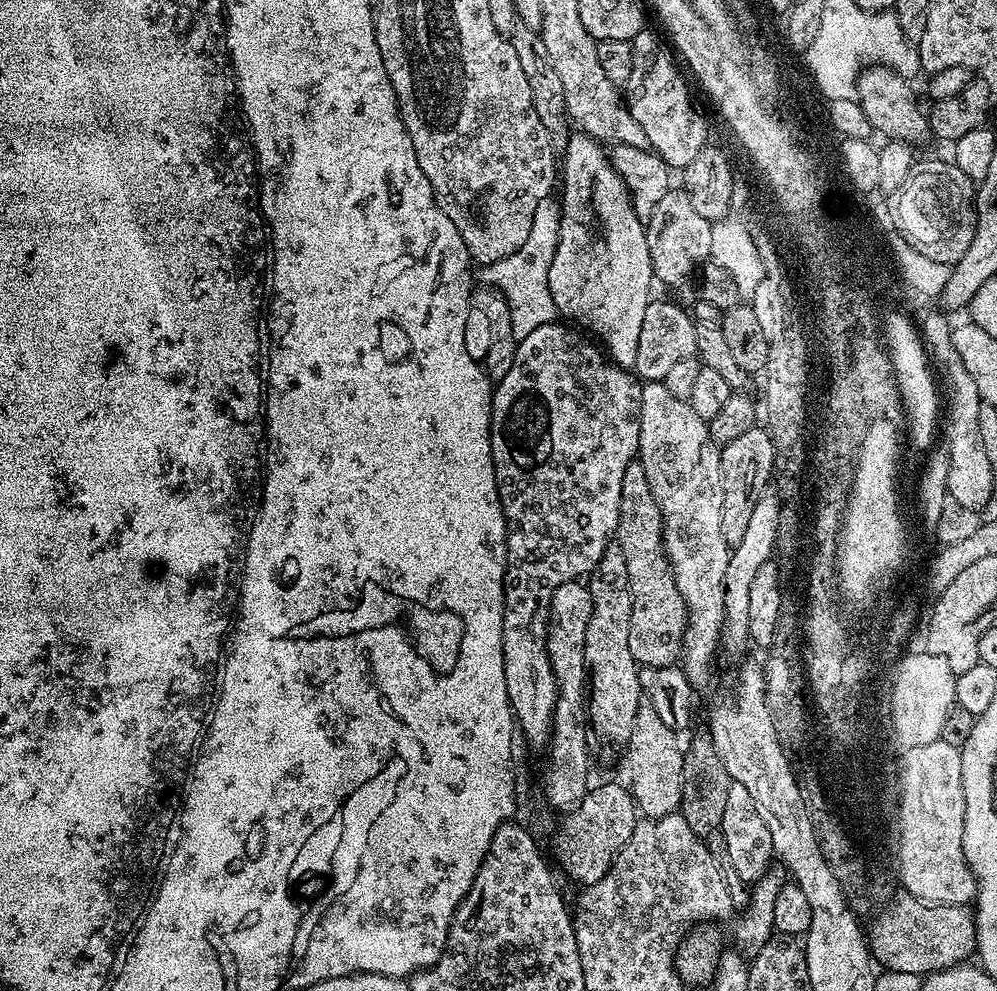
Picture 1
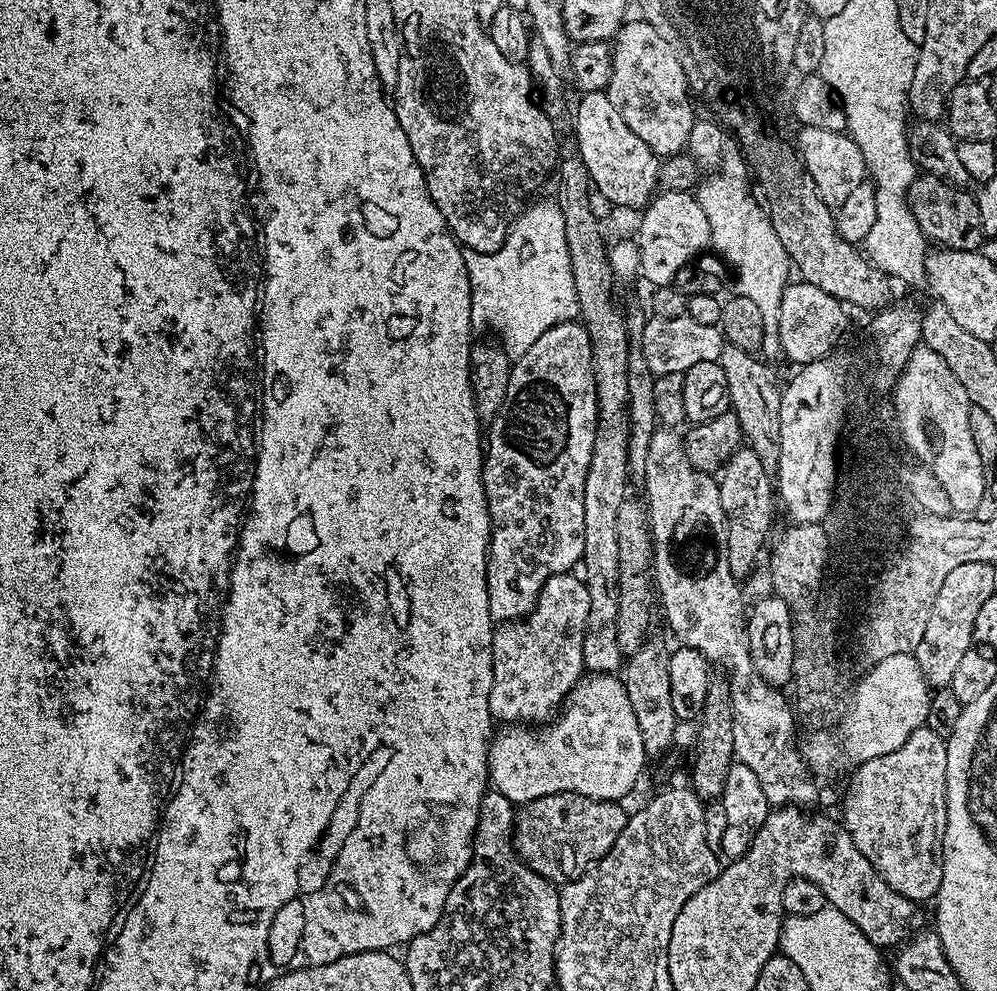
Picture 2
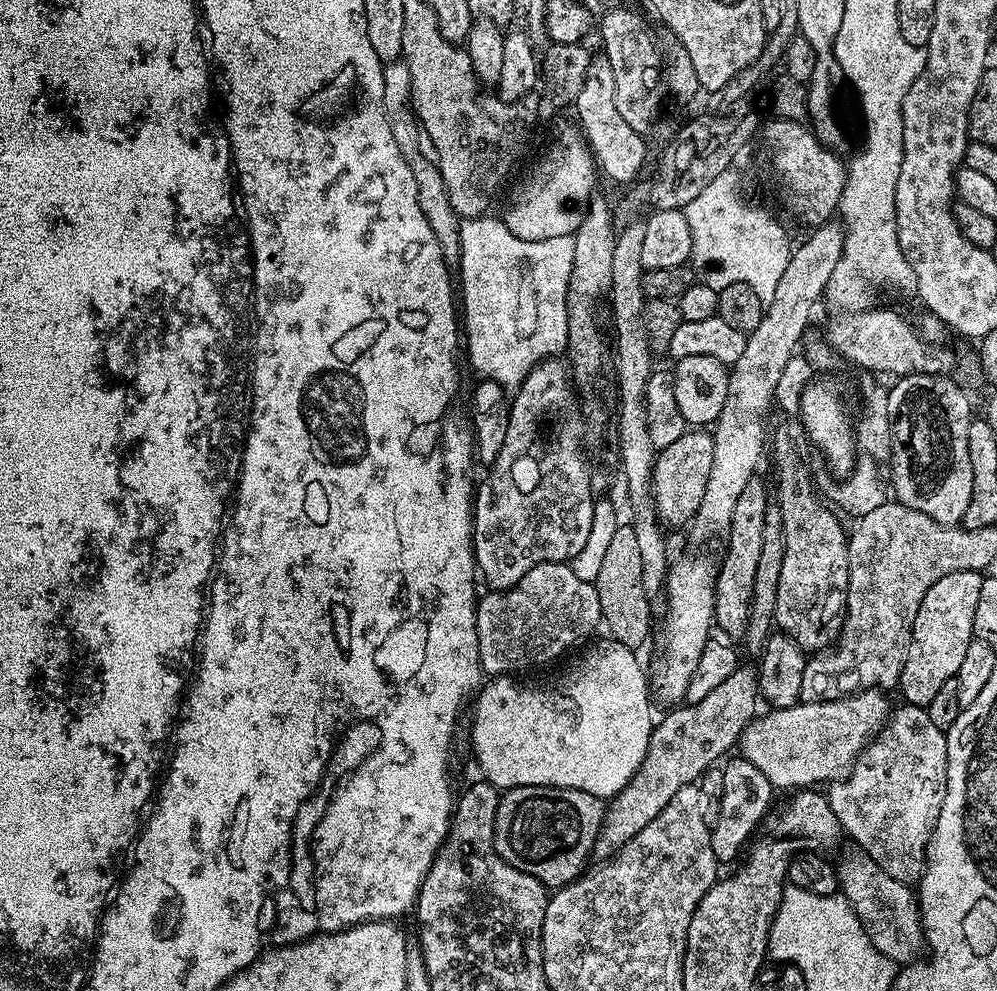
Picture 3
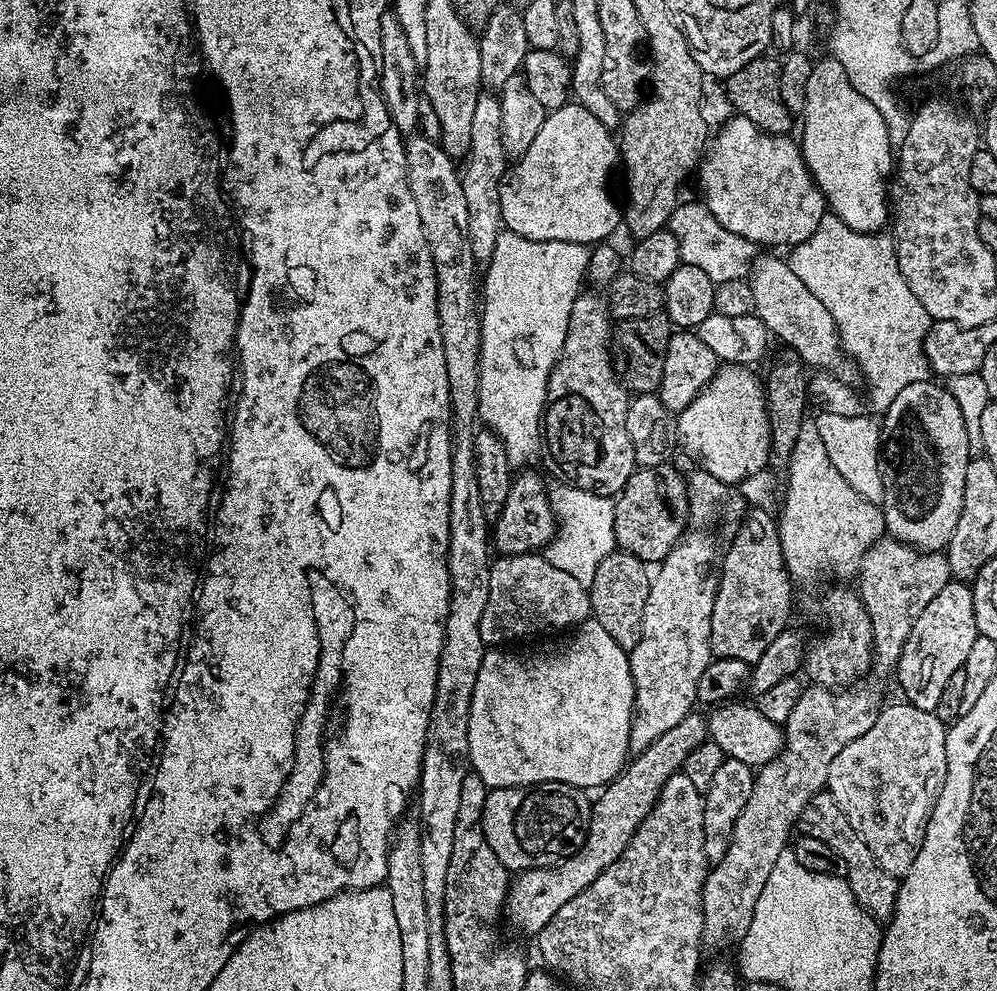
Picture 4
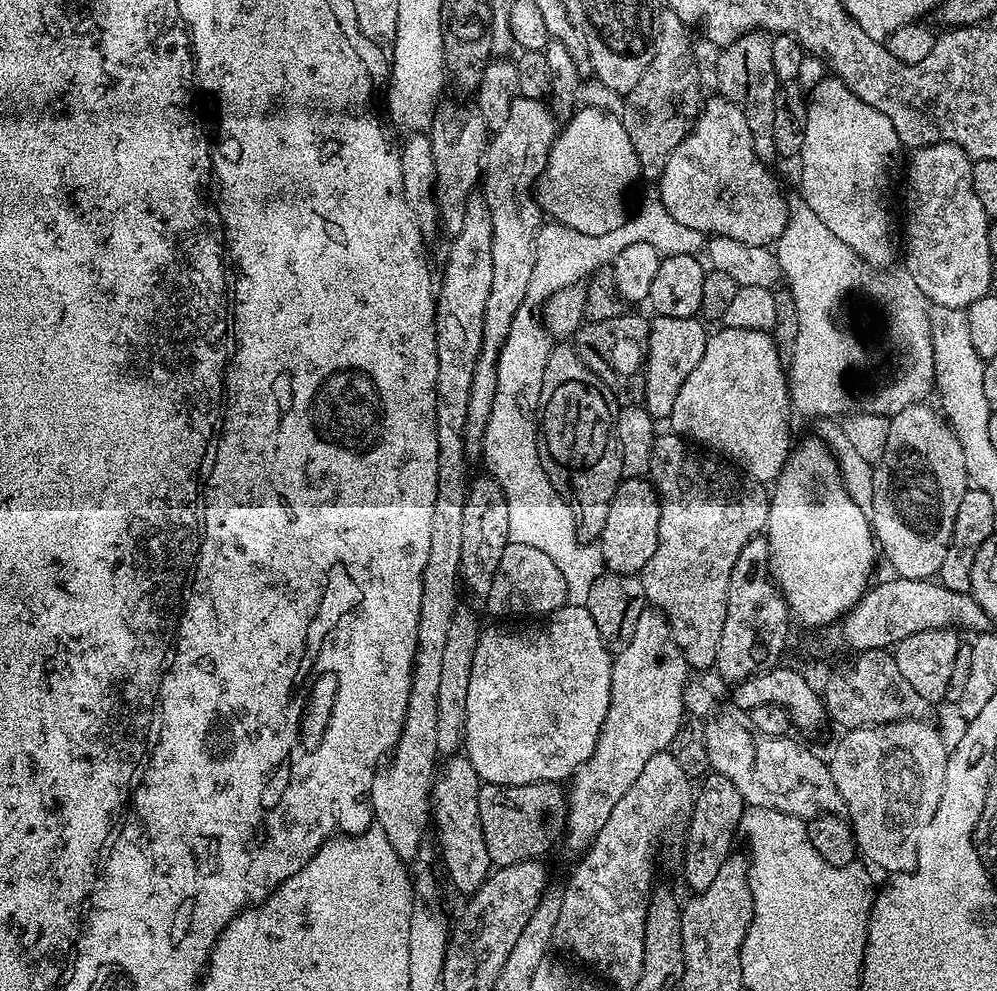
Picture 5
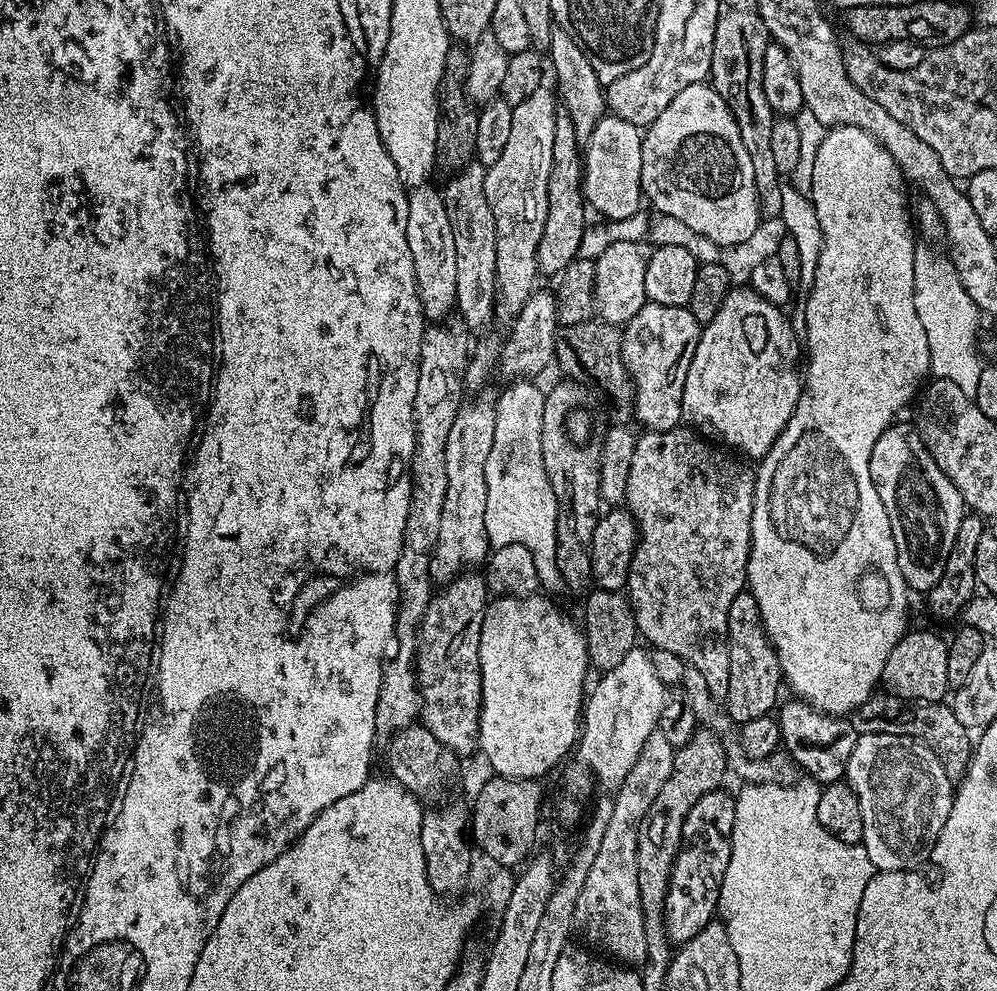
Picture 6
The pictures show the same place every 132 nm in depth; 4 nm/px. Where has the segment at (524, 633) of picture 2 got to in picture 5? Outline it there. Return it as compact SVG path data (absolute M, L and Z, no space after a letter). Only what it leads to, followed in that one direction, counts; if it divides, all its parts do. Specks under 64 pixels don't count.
M509 542L502 550L498 570L494 570L490 590L486 597L488 608L496 616L524 616L520 618L543 618L549 612L556 612L568 603L566 578L558 566L550 562L547 554L535 546L522 546Z

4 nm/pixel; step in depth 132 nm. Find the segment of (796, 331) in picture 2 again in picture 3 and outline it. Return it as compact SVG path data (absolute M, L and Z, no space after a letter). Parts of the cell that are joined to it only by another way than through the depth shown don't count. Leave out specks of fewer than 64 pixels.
M873 306L863 312L849 312L837 315L837 320L828 328L826 341L837 357L846 359L865 368L865 373L885 372L891 378L913 376L925 372L931 376L947 373L952 364L952 352L948 348L939 348L936 344L927 344L916 333L916 328L908 320L903 320L892 308Z

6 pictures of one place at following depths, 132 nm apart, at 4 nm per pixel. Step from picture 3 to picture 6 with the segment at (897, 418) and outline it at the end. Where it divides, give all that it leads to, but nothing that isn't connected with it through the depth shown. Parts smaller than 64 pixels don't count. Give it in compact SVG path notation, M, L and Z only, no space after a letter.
M894 422L874 442L874 450L870 454L870 478L874 482L874 490L878 490L878 498L886 508L886 518L890 520L890 530L894 536L898 570L913 593L926 594L942 578L942 570L946 566L946 558L954 546L954 538L958 534L958 526L966 515L966 505L958 494L954 482L946 478L944 471L934 462L934 458L926 450L922 438L911 423Z

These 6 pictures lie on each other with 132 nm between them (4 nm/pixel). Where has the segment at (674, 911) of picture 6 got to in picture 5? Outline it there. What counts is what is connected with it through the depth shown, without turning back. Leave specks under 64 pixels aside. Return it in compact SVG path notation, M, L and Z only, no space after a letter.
M709 774L703 777L701 786L699 785L698 791L694 796L694 803L690 809L690 815L687 817L688 820L688 841L684 844L684 880L686 883L692 887L691 891L693 893L701 892L702 890L706 890L706 886L710 886L710 882L714 882L714 878L718 878L718 870L722 870L722 862L726 862L726 858L730 855L733 855L734 848L732 848L732 843L735 842L736 836L738 840L738 833L740 832L740 820L744 817L746 811L746 805L744 799L742 798L742 794L738 794L738 789L734 787L734 782L730 782L730 778L722 778L717 774Z

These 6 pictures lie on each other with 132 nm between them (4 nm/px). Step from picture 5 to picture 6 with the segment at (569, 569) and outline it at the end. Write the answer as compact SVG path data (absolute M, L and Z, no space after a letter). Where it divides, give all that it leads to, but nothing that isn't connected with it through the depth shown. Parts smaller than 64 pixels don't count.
M521 378L507 385L508 389L495 401L496 421L494 422L494 450L486 458L486 534L488 543L493 549L511 544L521 544L530 550L539 561L541 573L551 574L552 584L558 590L564 588L562 574L558 574L556 561L556 523L560 513L560 504L556 501L550 478L542 462L542 414L544 413L545 389L539 388L536 382Z

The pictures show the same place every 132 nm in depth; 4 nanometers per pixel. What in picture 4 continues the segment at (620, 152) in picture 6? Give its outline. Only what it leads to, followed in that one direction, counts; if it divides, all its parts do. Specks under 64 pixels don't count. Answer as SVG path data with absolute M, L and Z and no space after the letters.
M569 102L563 104L560 108L553 108L545 115L542 122L542 130L538 130L538 135L534 138L534 142L530 142L530 150L526 150L526 154L522 154L509 167L505 177L500 182L500 205L502 206L502 218L504 219L504 228L509 232L518 234L522 238L530 238L531 240L553 240L554 242L578 242L595 246L601 241L607 241L612 231L622 224L622 208L612 197L612 192L608 189L608 179L612 176L612 171L618 168L618 144L614 139L613 133L602 122L598 122L598 118L594 118L594 114L590 114L590 110L586 110L578 102Z

